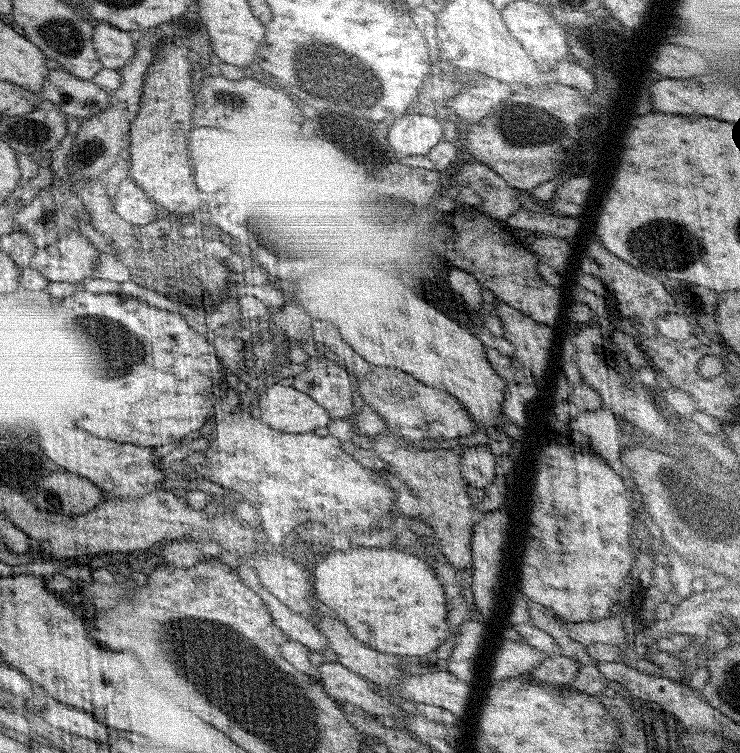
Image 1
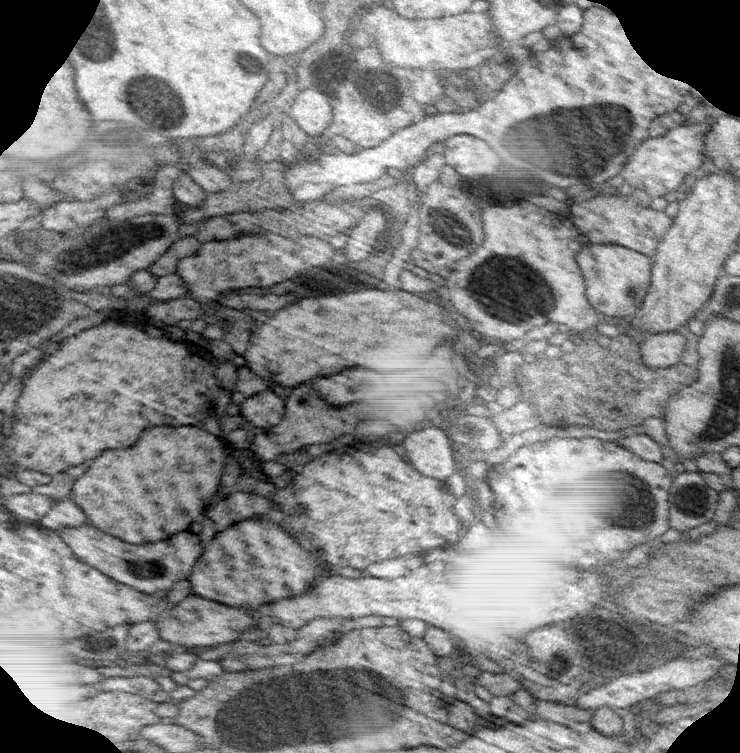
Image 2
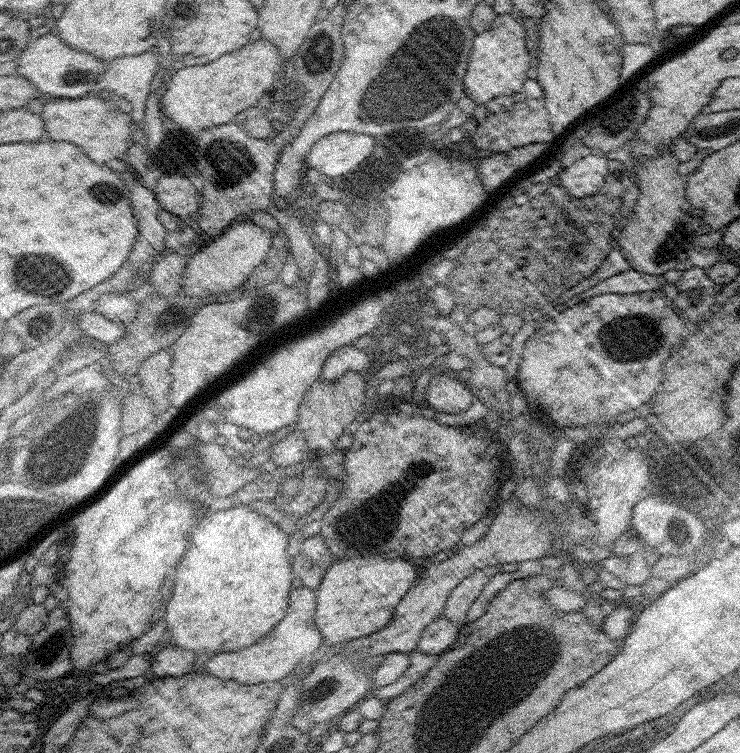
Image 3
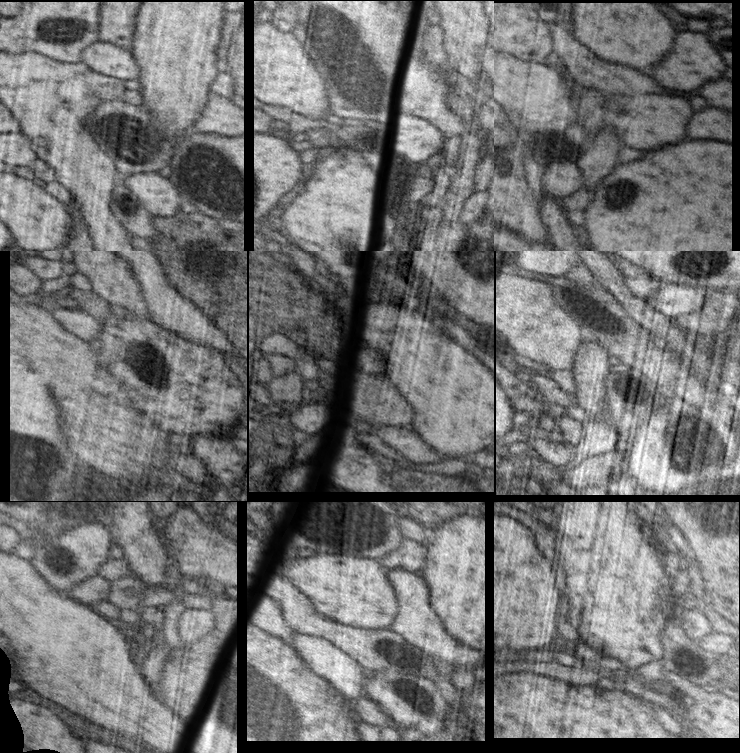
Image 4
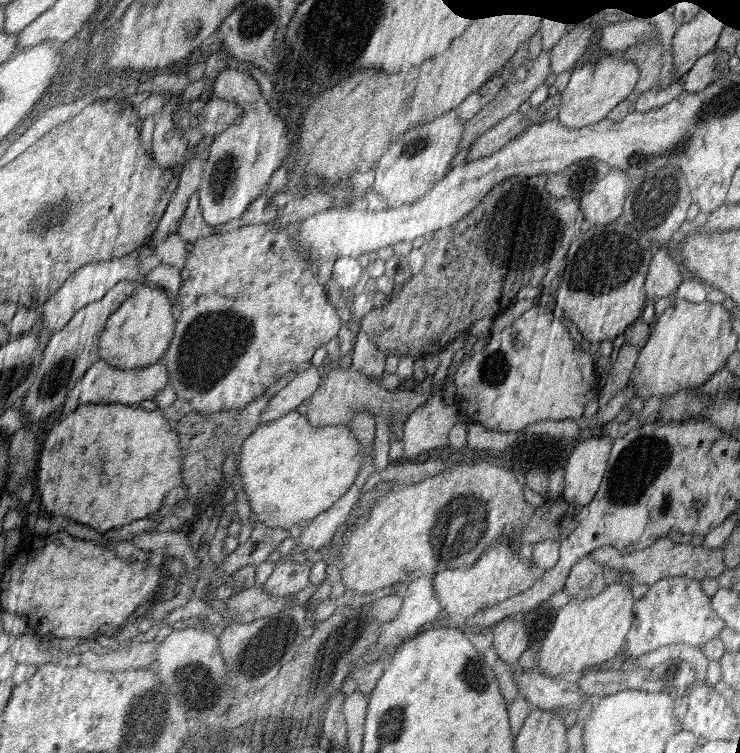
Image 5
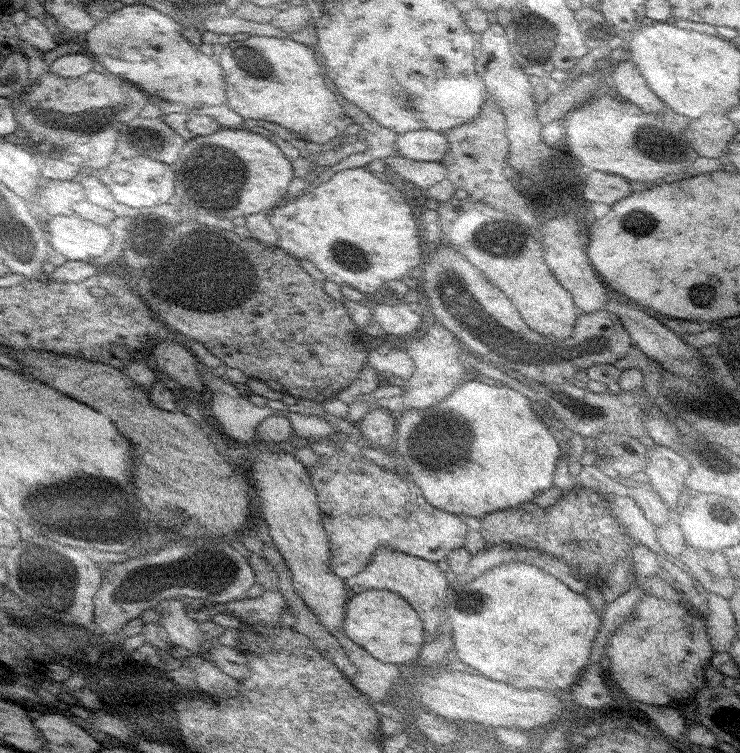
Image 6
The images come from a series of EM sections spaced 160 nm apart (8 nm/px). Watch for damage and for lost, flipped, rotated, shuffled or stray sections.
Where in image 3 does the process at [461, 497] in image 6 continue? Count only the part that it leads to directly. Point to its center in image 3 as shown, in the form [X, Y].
[262, 385]

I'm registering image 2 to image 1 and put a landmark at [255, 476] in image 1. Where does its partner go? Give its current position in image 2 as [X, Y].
[427, 526]

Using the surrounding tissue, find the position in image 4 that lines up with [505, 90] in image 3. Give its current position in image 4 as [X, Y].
[261, 84]

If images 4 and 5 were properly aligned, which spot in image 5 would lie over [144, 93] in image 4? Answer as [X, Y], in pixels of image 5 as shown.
[700, 217]

